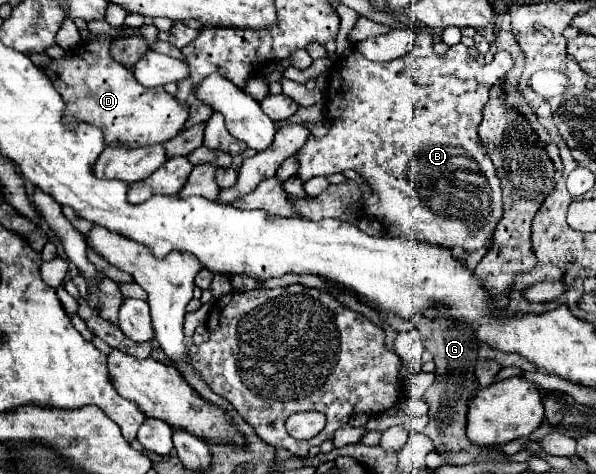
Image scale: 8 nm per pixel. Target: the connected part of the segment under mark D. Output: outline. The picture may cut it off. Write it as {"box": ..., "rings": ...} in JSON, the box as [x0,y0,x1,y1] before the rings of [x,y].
{"box":[45,40,189,146],"rings":[[[109,40],[83,42],[77,46],[77,50],[69,50],[63,60],[53,60],[45,68],[53,86],[67,104],[67,120],[83,120],[87,124],[99,126],[107,144],[121,142],[125,146],[149,146],[157,142],[163,144],[177,136],[189,118],[187,104],[167,94],[161,86],[141,86],[129,68],[113,60],[109,46]]]}

